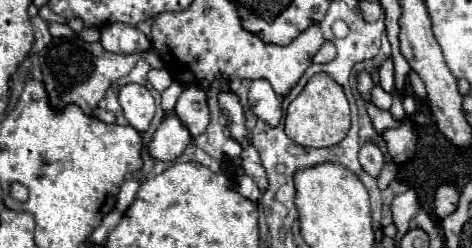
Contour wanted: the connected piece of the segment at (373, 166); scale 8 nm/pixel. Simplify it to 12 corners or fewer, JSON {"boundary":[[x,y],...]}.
{"boundary":[[366,142],[360,150],[364,172],[378,178],[384,156],[376,144]]}

